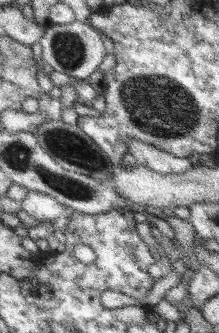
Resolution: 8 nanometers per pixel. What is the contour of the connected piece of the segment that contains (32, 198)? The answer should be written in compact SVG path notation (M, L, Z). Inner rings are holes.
M29 191L24 201L20 202L23 210L39 223L53 222L58 217L69 217L73 213L70 207L60 203L54 196Z

